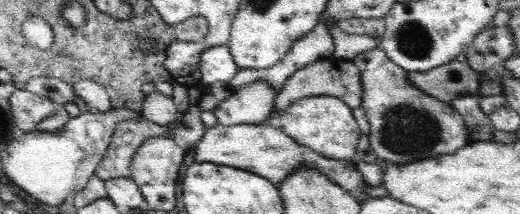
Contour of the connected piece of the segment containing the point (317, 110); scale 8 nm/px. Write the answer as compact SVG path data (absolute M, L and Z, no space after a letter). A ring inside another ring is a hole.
M330 95L301 99L287 114L271 115L266 124L283 130L299 145L318 153L321 157L337 161L352 161L362 135L359 124L354 119L354 109L345 101Z

